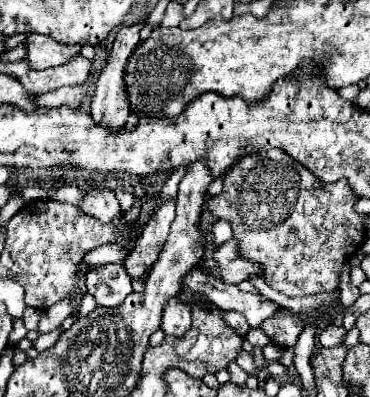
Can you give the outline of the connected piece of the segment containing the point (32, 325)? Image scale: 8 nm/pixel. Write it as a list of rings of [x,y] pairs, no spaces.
[[[27,307],[27,309],[25,309],[23,323],[25,323],[27,331],[35,331],[35,329],[37,329],[37,323],[39,323],[39,319],[41,319],[41,313],[39,313],[37,309],[33,309],[33,307]]]

